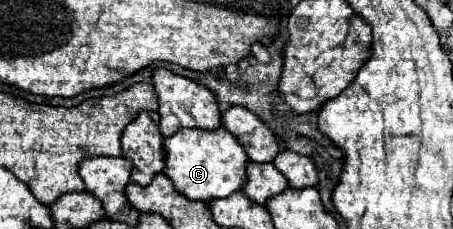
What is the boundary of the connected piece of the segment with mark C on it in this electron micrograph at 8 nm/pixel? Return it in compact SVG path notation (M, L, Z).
M224 127L218 129L182 129L164 139L164 169L162 173L172 179L176 191L194 201L210 201L216 197L228 197L240 191L246 177L248 155L236 141L236 137Z

